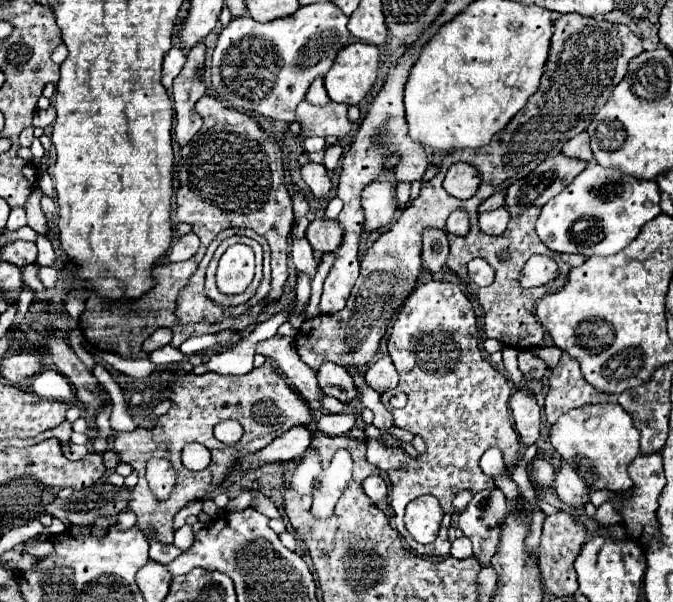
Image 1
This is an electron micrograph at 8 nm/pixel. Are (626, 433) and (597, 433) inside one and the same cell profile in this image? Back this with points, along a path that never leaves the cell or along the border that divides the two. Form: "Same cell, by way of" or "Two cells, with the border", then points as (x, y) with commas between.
Same cell, by way of (612, 437)

